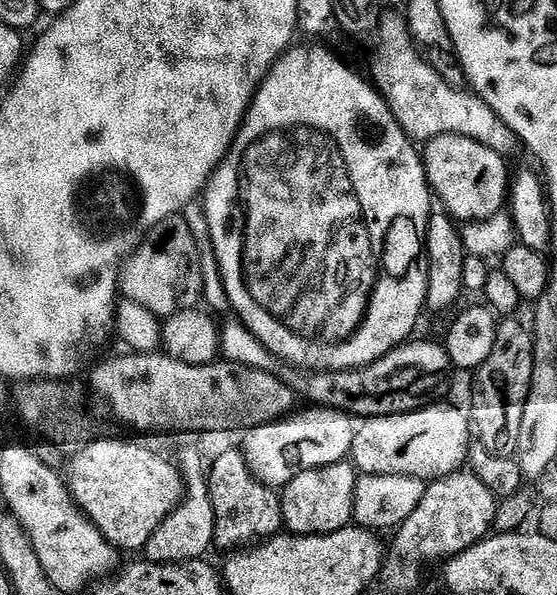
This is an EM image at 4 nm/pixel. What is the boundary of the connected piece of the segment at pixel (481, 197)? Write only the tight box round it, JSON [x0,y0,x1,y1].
[422,135,509,224]

